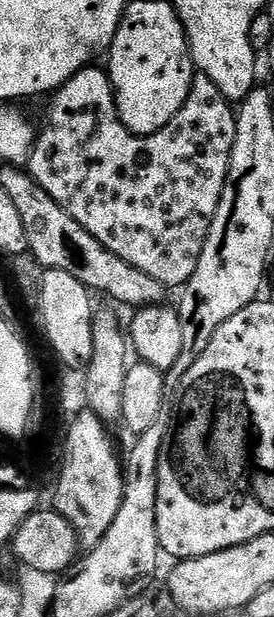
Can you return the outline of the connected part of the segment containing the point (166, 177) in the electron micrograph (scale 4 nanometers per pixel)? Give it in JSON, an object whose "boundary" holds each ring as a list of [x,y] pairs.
{"boundary":[[[91,64],[86,69],[78,71],[64,85],[53,91],[54,103],[51,104],[50,111],[46,114],[46,123],[37,131],[34,151],[30,153],[29,177],[42,185],[44,192],[48,192],[48,196],[52,196],[52,200],[56,200],[56,204],[63,206],[68,212],[68,216],[72,216],[72,220],[76,220],[76,224],[80,224],[85,230],[92,232],[92,236],[96,236],[96,240],[100,240],[100,244],[104,244],[104,248],[108,248],[108,252],[120,256],[120,260],[124,260],[132,268],[140,268],[140,272],[148,272],[148,276],[160,280],[160,284],[171,288],[181,288],[192,276],[192,272],[196,272],[200,252],[204,252],[204,240],[208,240],[208,232],[212,228],[212,220],[216,216],[220,196],[224,192],[224,184],[230,171],[232,144],[236,140],[235,107],[222,97],[220,88],[216,88],[216,84],[212,84],[212,80],[208,80],[208,76],[195,73],[194,82],[188,92],[188,100],[180,108],[180,112],[176,112],[176,116],[168,125],[160,128],[155,134],[145,136],[133,134],[118,115],[109,73],[105,69],[97,70],[96,67],[97,65]]]}

